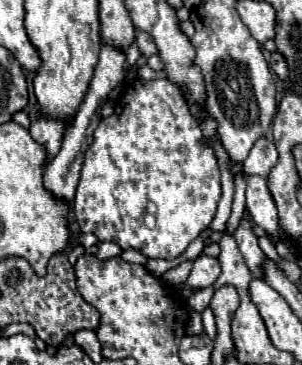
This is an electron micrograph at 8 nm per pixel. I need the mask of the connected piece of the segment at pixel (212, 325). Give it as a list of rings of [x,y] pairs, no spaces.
[[[207,307],[202,312],[202,321],[204,326],[204,331],[211,337],[211,339],[215,340],[216,338],[216,323],[215,323],[215,317],[213,315],[213,312],[210,307]]]

